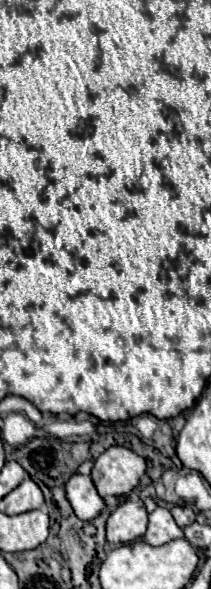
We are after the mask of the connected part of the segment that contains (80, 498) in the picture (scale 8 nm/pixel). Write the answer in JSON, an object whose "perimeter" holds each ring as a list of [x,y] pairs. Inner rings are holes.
{"perimeter":[[[74,474],[66,484],[66,496],[74,508],[74,514],[80,520],[92,520],[104,510],[104,500],[94,488],[94,482],[90,476]]]}

